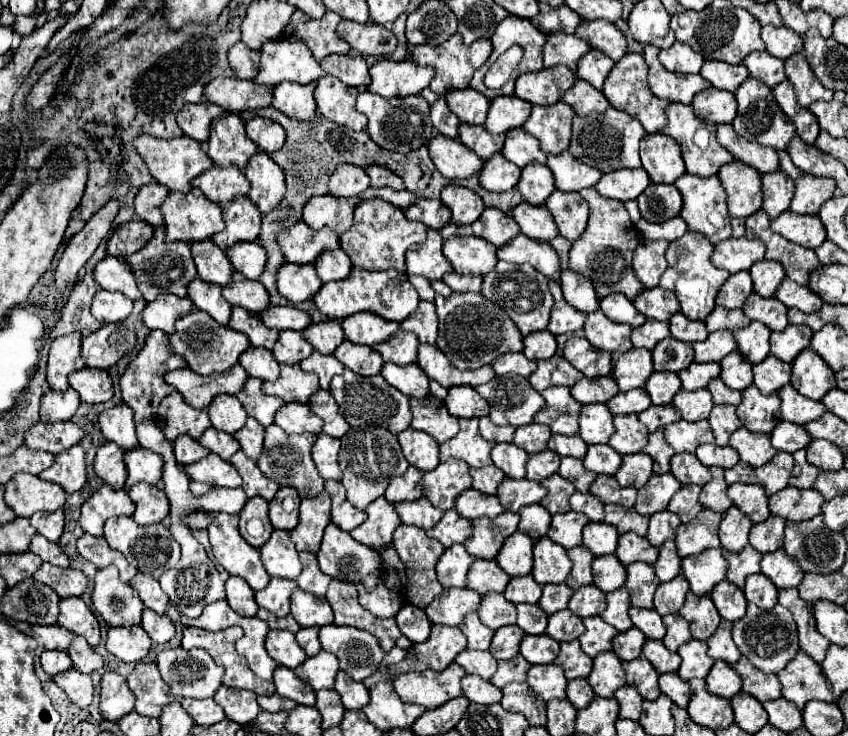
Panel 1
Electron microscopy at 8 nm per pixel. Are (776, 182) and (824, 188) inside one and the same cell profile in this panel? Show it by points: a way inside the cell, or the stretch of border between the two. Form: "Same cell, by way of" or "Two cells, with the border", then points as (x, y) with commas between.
Two cells, with the border (790, 210), (790, 204), (793, 200), (793, 197), (795, 196), (796, 191), (795, 180)

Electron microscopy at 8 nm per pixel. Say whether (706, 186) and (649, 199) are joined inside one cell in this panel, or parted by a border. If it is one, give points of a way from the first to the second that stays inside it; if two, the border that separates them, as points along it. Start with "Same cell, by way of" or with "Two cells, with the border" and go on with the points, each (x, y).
Two cells, with the border (675, 184), (675, 187), (677, 187), (677, 189), (681, 192), (683, 200), (683, 208), (680, 216)

